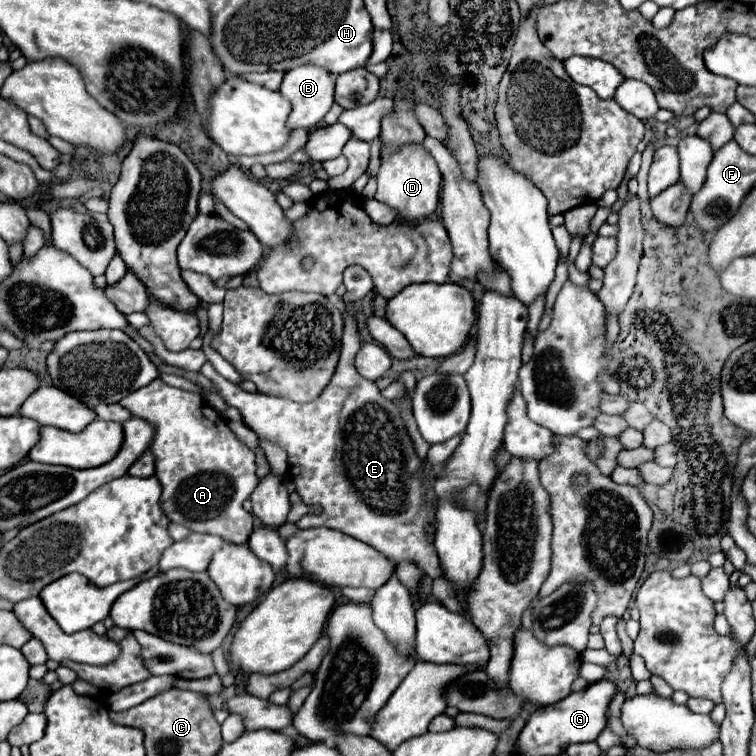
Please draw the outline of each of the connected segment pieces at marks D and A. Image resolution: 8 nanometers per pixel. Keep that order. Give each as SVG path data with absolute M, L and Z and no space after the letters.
M404 145L400 149L384 149L380 157L380 169L376 175L376 199L398 209L402 221L416 221L428 217L436 211L440 203L440 187L442 175L432 161L432 155L424 149L424 145Z
M154 379L150 385L132 391L128 397L120 401L120 405L126 407L132 415L142 417L156 427L150 451L156 457L156 479L162 485L160 507L166 513L166 517L172 523L188 527L190 531L226 537L226 541L230 543L246 543L254 527L254 517L252 513L244 511L242 503L250 497L250 493L258 485L256 461L254 451L246 447L230 431L226 419L218 415L208 403L204 403L202 395L178 387L168 387L166 383L162 383L162 379Z

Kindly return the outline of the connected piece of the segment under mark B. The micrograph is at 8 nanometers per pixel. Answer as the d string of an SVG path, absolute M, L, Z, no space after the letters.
M314 65L296 67L296 69L290 69L284 75L284 81L280 85L280 93L292 105L292 111L288 115L288 129L290 131L298 129L298 127L312 129L312 127L316 127L324 119L324 115L328 113L328 109L334 103L334 75L328 73L326 69L314 67Z

